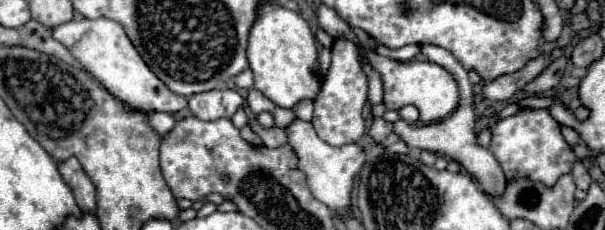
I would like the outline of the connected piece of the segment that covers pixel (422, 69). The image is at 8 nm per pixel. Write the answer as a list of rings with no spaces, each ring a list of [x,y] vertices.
[[[373,51],[367,53],[369,61],[373,65],[373,69],[377,69],[383,77],[383,89],[385,89],[385,105],[387,109],[401,109],[403,105],[413,103],[419,113],[421,113],[421,121],[429,123],[429,121],[441,121],[443,117],[451,115],[457,109],[459,103],[459,89],[455,79],[451,77],[449,71],[445,71],[441,65],[435,65],[431,61],[409,61],[409,63],[399,63],[387,57],[381,57]]]

